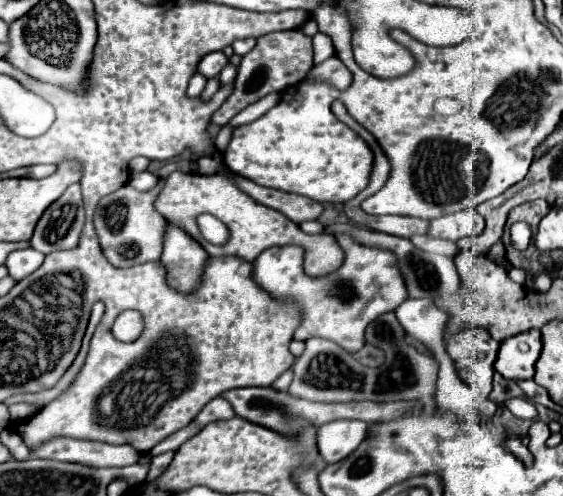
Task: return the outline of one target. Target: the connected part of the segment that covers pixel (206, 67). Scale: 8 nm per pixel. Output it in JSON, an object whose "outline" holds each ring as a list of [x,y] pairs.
{"outline":[[[214,51],[214,53],[208,53],[200,59],[198,63],[198,71],[204,75],[204,77],[216,77],[222,67],[228,63],[228,57],[222,53],[222,51]]]}

